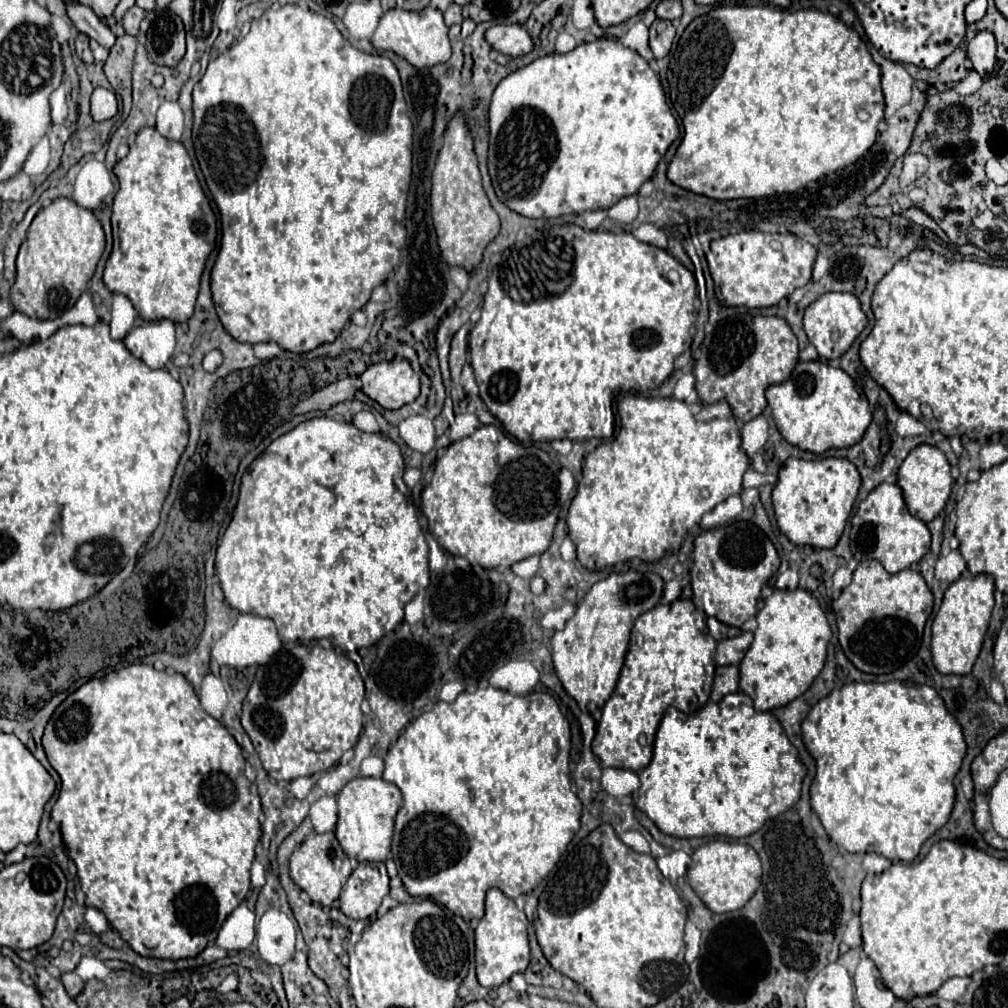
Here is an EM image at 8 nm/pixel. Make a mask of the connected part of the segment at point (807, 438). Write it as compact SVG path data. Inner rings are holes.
M821 360L799 362L787 382L767 388L767 402L781 436L789 444L815 454L857 444L871 422L869 402L857 390L853 378L841 368L829 366Z

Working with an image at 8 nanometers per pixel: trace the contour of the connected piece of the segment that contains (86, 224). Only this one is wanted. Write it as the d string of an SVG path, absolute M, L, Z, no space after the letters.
M57 198L33 218L17 256L17 278L11 302L29 318L59 318L87 290L95 266L105 250L105 234L97 216L71 198Z

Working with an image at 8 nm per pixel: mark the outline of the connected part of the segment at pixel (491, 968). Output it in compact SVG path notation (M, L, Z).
M491 888L485 900L485 916L475 928L475 954L477 954L477 980L485 988L497 988L513 974L525 972L529 964L529 921L525 912L515 906L499 888Z

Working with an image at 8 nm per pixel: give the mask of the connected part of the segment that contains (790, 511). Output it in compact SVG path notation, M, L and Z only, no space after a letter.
M789 458L779 468L779 480L773 488L773 508L779 530L799 546L833 548L843 534L853 502L861 488L861 476L847 458L803 460Z

